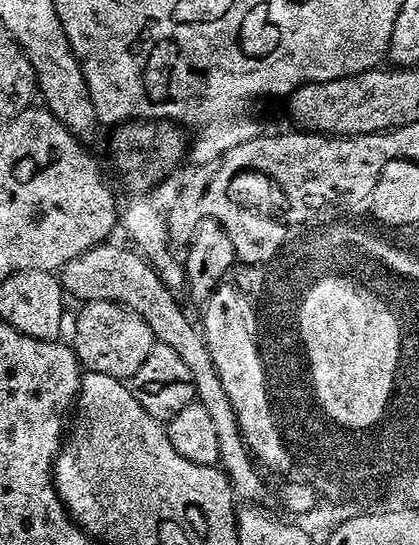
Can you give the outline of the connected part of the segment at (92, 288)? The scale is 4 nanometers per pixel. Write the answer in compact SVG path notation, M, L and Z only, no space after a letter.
M111 245L95 246L77 260L70 262L61 274L64 291L70 297L72 294L79 304L116 302L118 306L123 306L126 310L131 310L137 316L141 316L145 324L149 324L149 328L157 332L158 341L164 346L173 348L185 360L185 364L189 364L193 372L197 400L201 405L209 408L209 416L213 416L213 424L217 427L217 436L221 443L219 466L230 478L232 487L261 484L263 486L264 475L259 475L260 467L253 454L251 456L247 451L247 442L243 439L245 430L239 425L235 404L230 402L229 392L226 391L222 376L215 365L215 359L210 354L204 333L198 325L195 327L191 323L190 316L183 311L182 304L175 299L176 291L172 287L165 285L157 276L139 278L141 258L138 253L130 249L118 250L117 247Z

